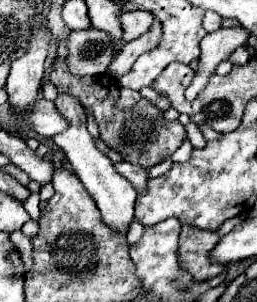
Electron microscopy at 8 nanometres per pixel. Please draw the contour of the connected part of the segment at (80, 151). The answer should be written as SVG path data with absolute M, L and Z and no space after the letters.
M58 94L58 98L54 100L56 104L56 110L66 118L68 122L68 128L56 136L52 136L52 142L64 150L68 162L72 164L76 176L80 178L80 182L84 184L84 188L88 190L88 194L94 198L94 202L98 204L100 212L102 212L102 218L104 222L114 228L116 232L122 232L126 234L128 232L128 224L134 220L134 202L136 202L136 190L132 188L132 184L120 176L116 170L114 170L114 164L112 160L102 154L98 148L96 148L96 142L94 138L90 136L90 132L86 130L86 114L84 114L84 108L80 104L80 100L72 94Z

